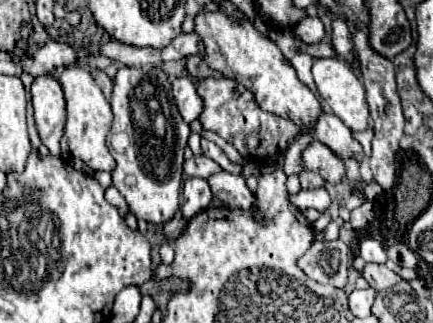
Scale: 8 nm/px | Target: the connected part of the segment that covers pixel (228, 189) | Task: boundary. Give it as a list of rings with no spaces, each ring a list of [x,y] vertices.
[[[218,171],[208,177],[208,185],[214,197],[222,197],[224,203],[232,205],[232,209],[248,209],[256,203],[256,197],[248,191],[244,177],[232,175],[228,171]]]

